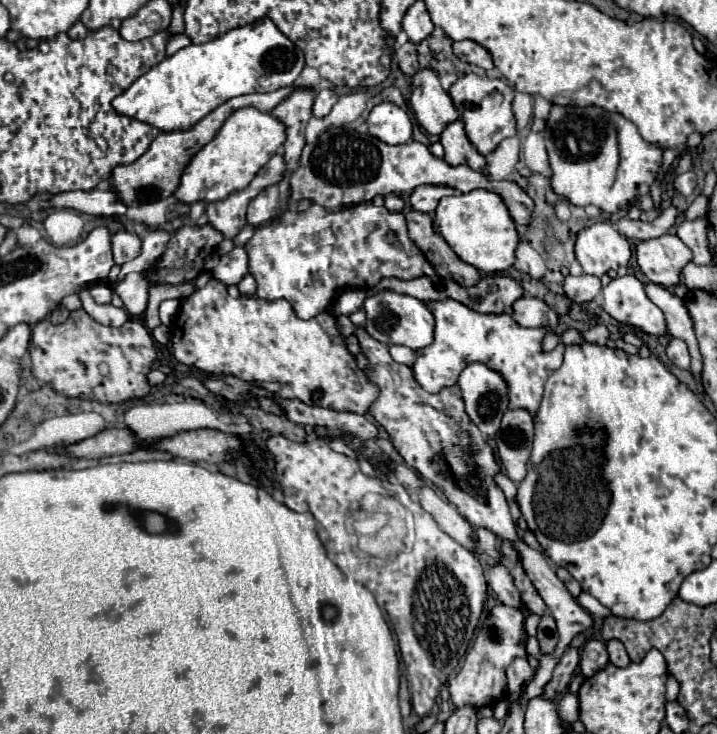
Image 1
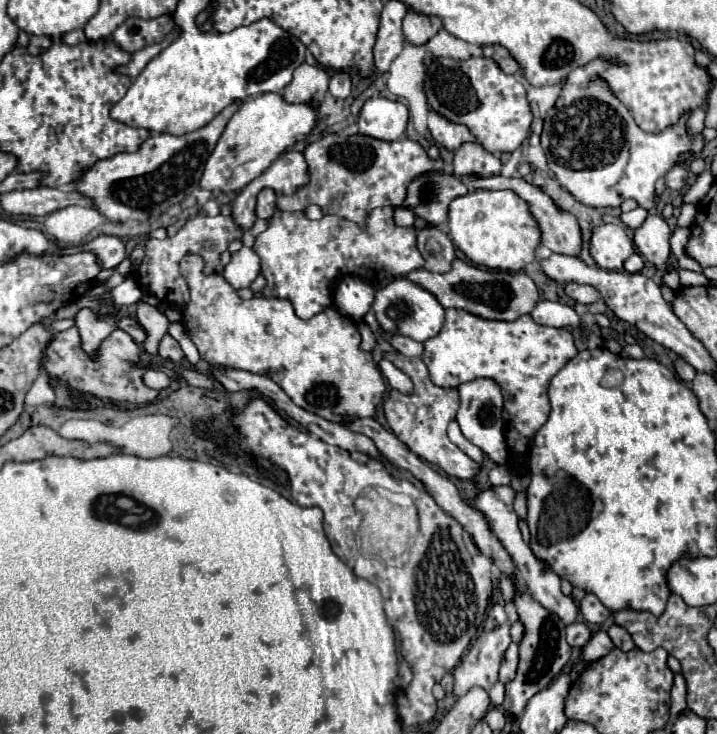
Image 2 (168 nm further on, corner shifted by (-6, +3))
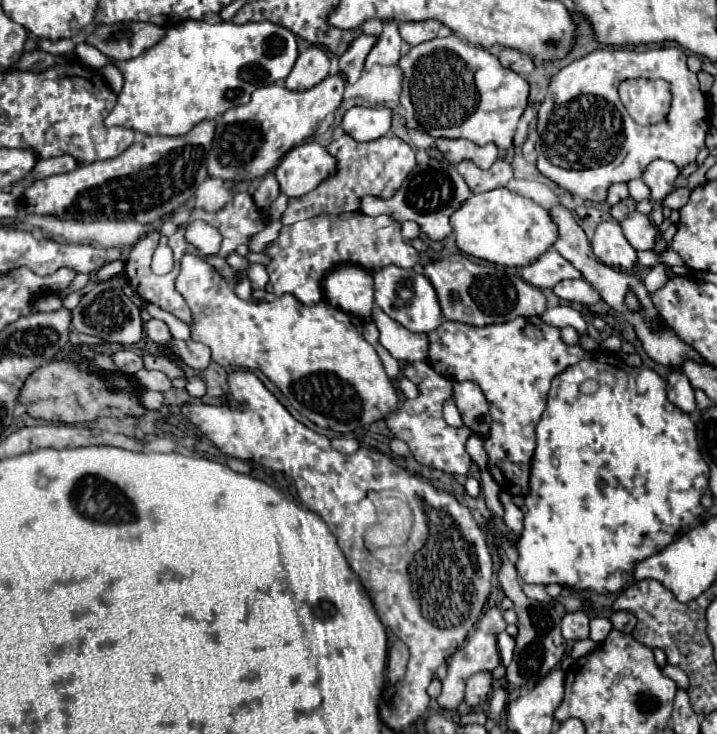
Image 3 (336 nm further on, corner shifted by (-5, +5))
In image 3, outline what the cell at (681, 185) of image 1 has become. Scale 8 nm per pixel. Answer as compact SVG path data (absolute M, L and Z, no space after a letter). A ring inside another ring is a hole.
M663 159L651 161L641 175L643 183L651 191L653 201L663 201L673 191L677 177L679 177L679 169L673 163L667 163Z

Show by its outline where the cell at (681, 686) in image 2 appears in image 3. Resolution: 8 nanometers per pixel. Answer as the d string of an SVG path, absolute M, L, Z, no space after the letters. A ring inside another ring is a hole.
M665 665L661 671L663 671L663 675L665 675L665 677L673 679L673 681L677 683L677 687L683 687L683 689L687 689L687 685L689 685L689 679L687 679L687 675L685 675L685 673L683 673L679 667Z

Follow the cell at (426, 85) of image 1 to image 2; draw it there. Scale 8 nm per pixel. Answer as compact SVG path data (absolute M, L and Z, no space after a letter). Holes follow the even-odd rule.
M430 109L430 113L428 113L428 129L430 129L430 135L434 137L434 141L450 151L458 149L464 141L474 141L474 135L470 133L470 129L466 125L452 123L434 109Z

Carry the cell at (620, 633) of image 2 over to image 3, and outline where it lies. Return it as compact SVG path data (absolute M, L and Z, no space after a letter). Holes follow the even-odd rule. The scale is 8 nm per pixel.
M613 611L611 613L611 623L617 631L623 631L623 633L631 633L635 629L635 615L629 613L629 611Z

